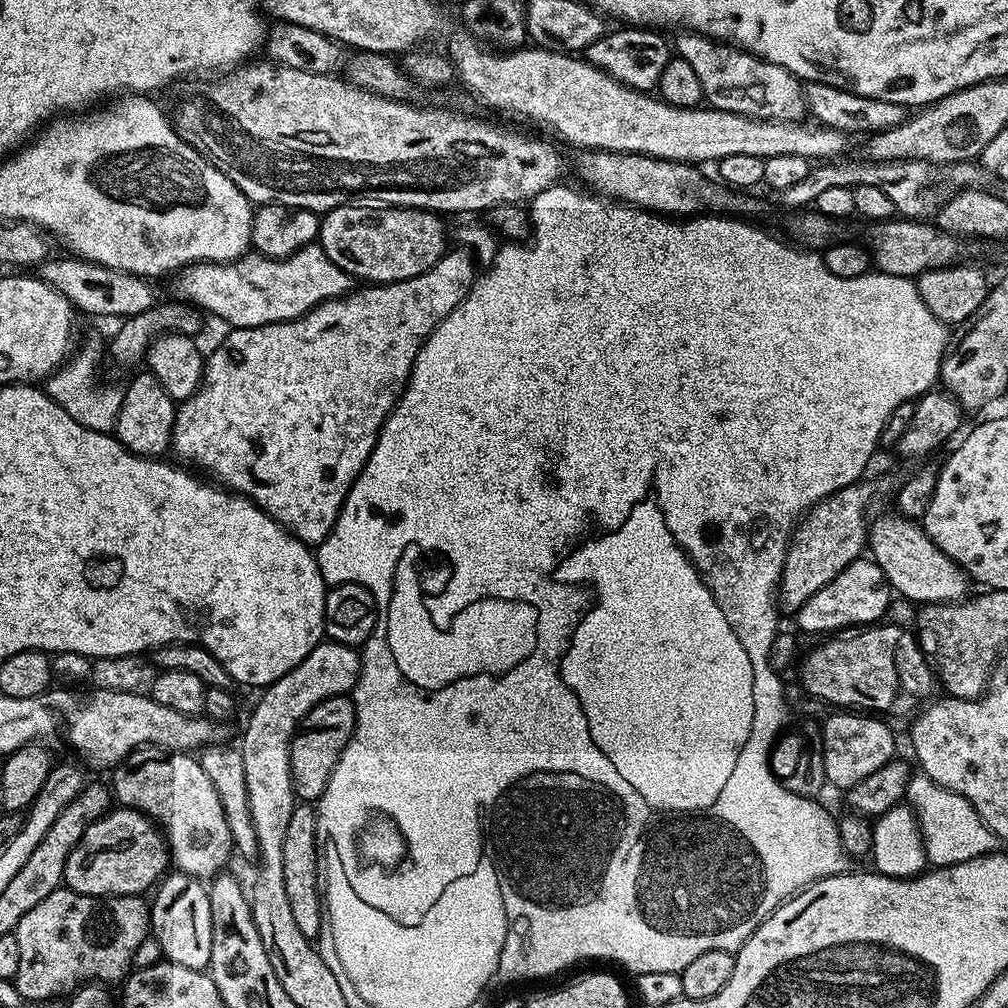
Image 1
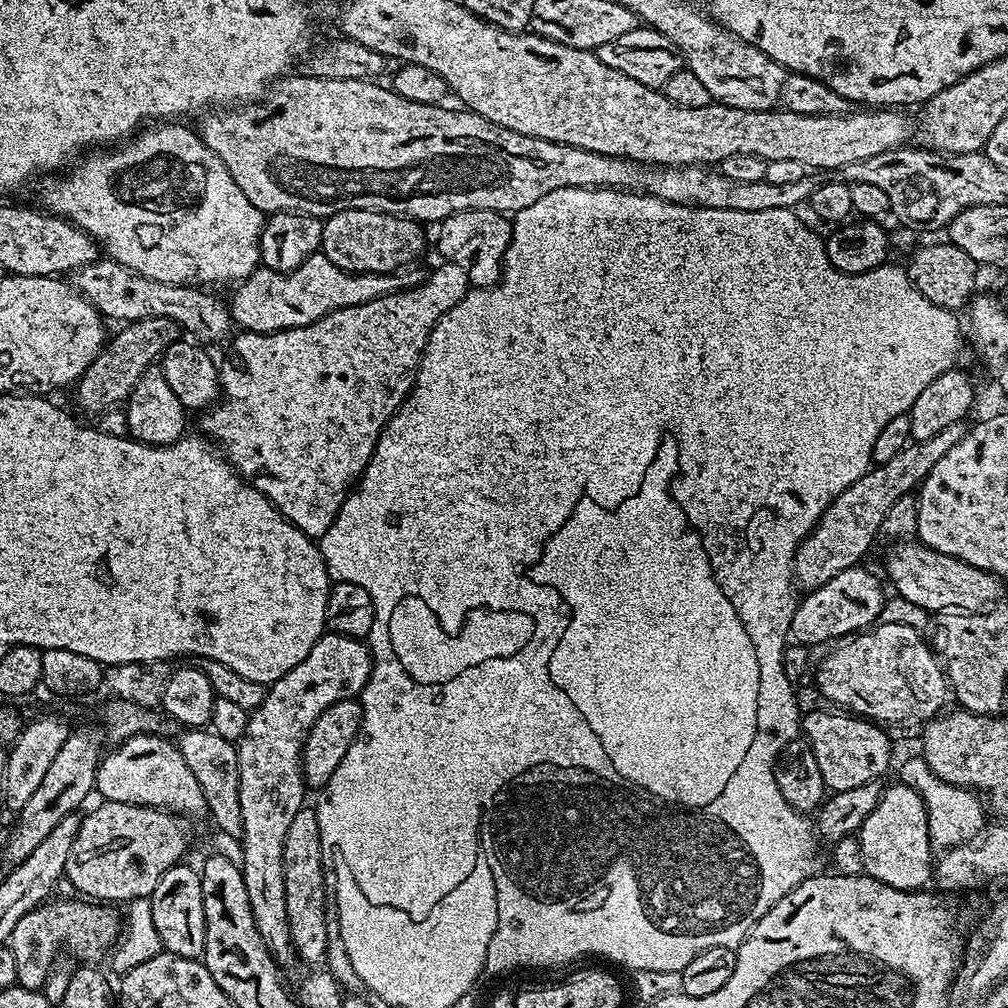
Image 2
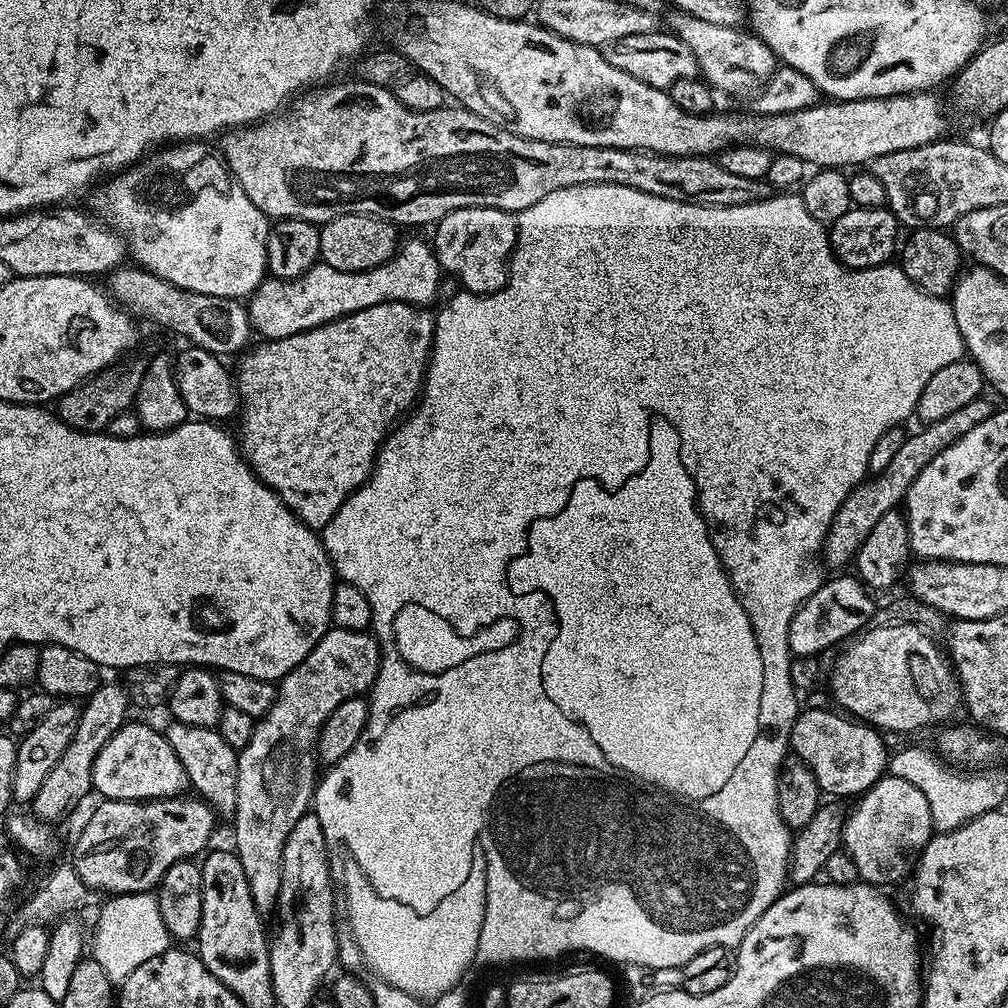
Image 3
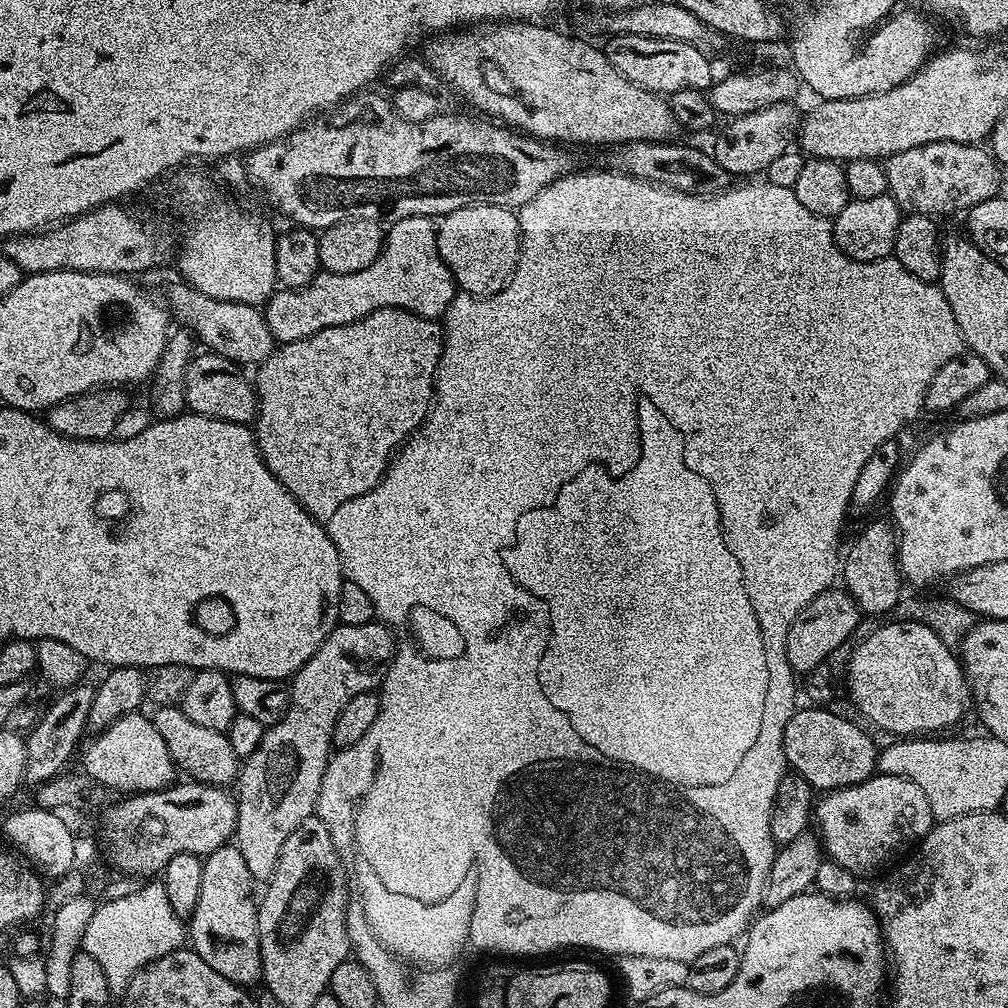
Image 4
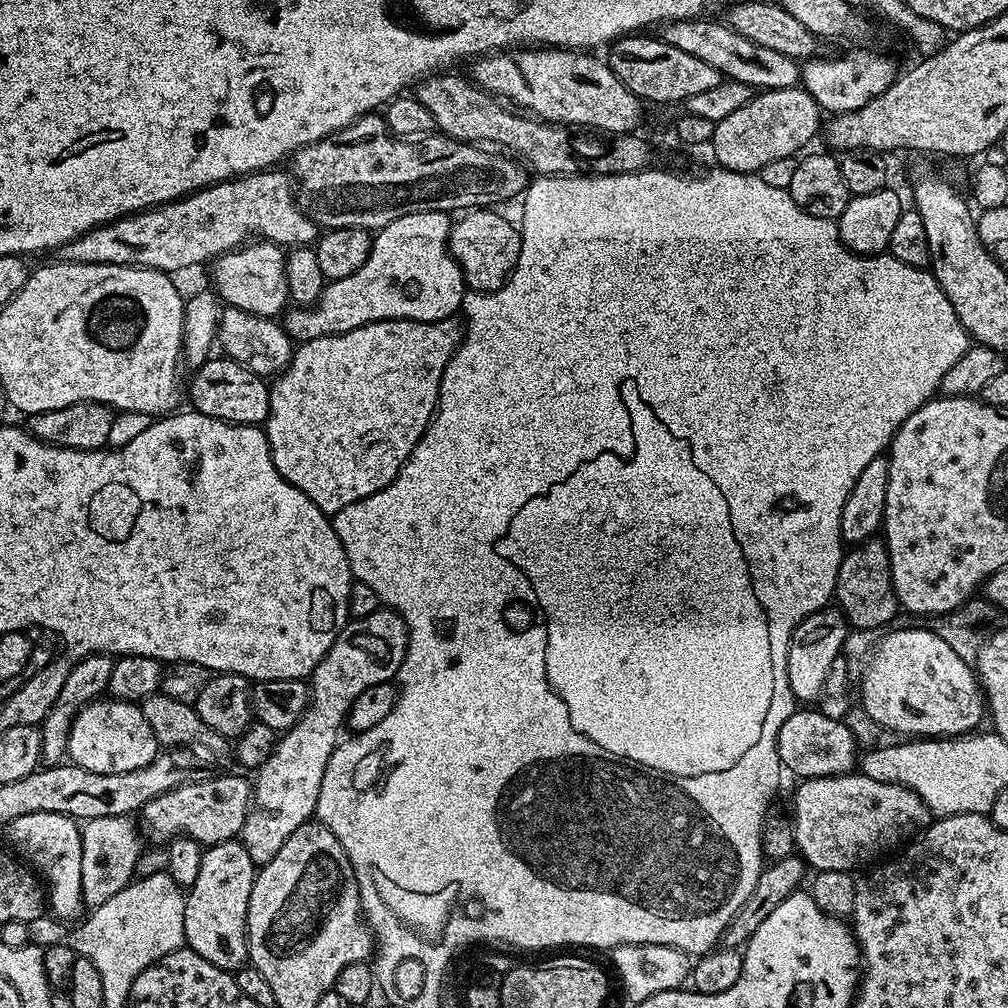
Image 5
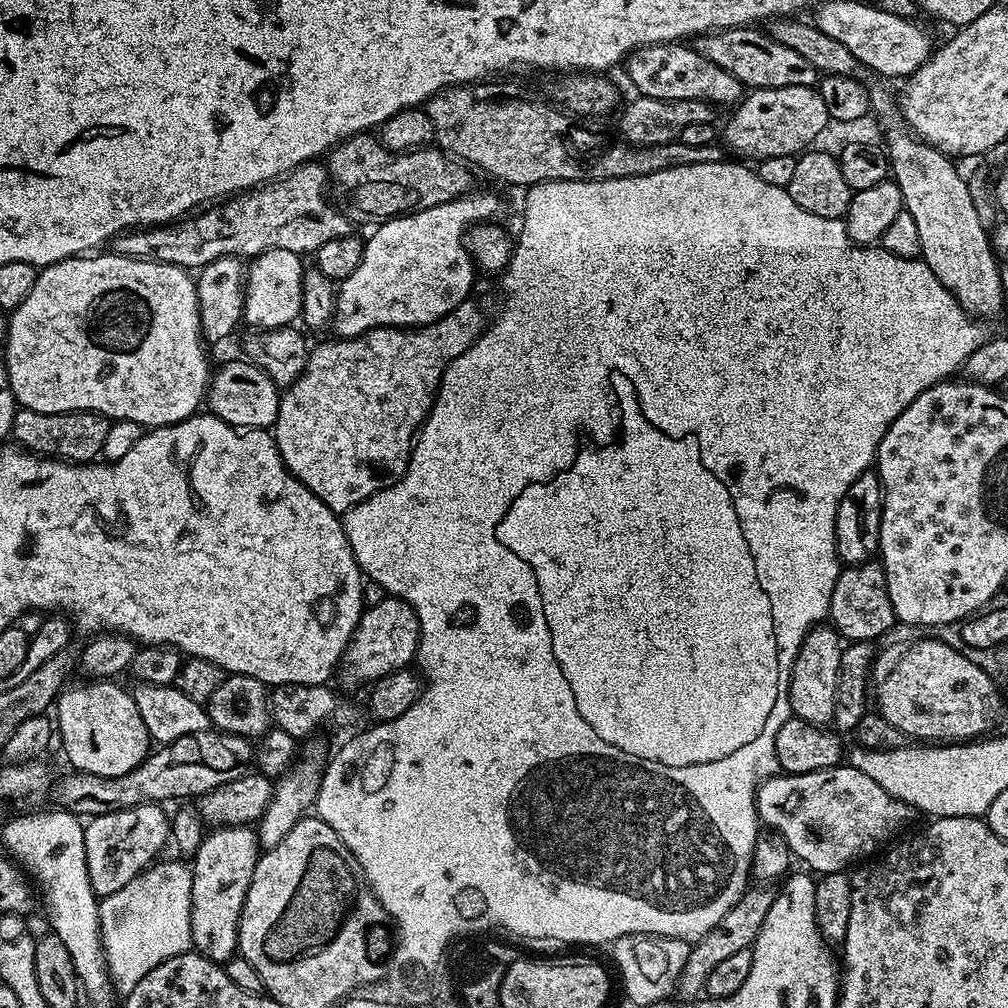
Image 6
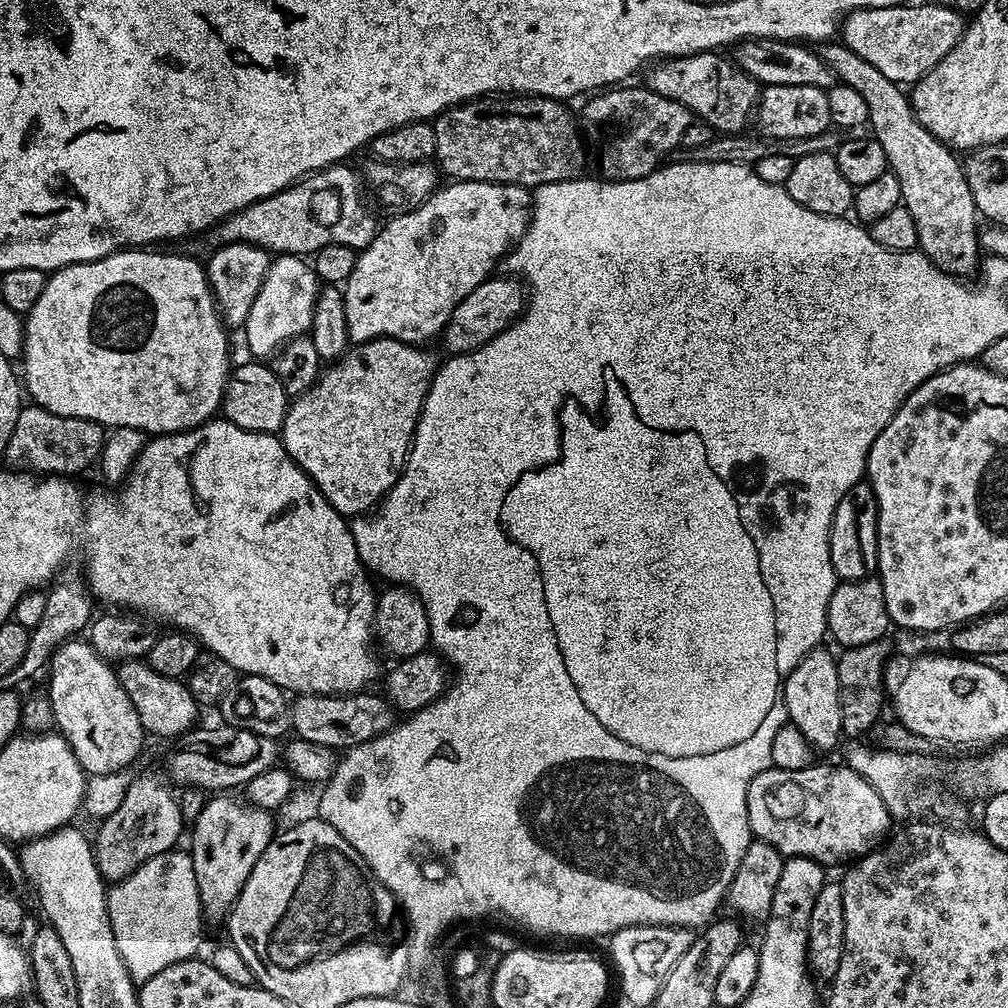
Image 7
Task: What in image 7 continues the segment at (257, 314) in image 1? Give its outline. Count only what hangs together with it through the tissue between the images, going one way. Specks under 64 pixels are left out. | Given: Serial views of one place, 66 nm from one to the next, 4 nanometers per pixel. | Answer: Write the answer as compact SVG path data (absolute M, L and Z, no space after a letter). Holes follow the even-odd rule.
M458 180L448 182L448 185L437 187L426 202L422 202L416 208L409 208L401 211L393 220L388 220L379 225L374 239L357 255L356 265L350 274L350 278L342 285L344 301L346 302L346 326L348 327L348 338L353 345L365 344L367 340L379 340L381 336L391 340L401 340L407 344L417 346L427 345L427 340L432 340L443 333L444 327L448 325L448 319L454 314L458 302L470 294L484 280L493 275L496 263L503 261L507 257L510 249L517 240L521 240L524 233L528 231L528 223L532 221L532 201L533 193L527 188L517 184L495 184L494 182L478 182L477 180Z

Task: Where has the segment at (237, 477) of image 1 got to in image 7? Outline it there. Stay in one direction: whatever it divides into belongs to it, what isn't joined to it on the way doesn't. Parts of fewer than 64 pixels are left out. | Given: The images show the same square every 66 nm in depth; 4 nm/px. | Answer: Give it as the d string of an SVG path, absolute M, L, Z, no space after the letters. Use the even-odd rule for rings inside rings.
M493 275L484 280L454 310L454 314L448 319L448 325L444 327L442 341L452 354L462 352L473 352L476 348L481 348L489 340L494 339L502 330L506 330L514 323L526 307L526 288L519 279L511 275ZM381 336L379 340L367 340L365 344L349 347L339 360L321 371L311 388L304 391L301 396L295 397L288 405L284 426L278 433L284 442L284 449L290 454L292 461L316 483L318 490L324 495L330 507L338 510L341 516L345 518L355 518L373 511L384 499L384 495L396 485L401 472L404 470L404 464L408 460L408 450L412 446L412 435L416 432L416 423L420 420L420 412L424 408L424 399L428 393L428 387L432 385L432 378L435 376L438 367L437 361L432 361L431 354L424 351L428 350L401 340L391 340L385 336Z

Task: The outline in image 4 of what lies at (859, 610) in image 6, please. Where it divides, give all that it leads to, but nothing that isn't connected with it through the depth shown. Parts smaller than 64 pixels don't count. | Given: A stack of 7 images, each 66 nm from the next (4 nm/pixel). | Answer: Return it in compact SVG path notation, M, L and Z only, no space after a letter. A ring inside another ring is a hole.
M884 518L884 520L872 520L869 522L868 525L865 526L864 529L861 530L860 533L857 534L856 536L856 541L853 542L852 545L849 546L847 545L846 551L843 553L842 556L842 588L843 591L849 592L849 594L852 595L854 598L854 602L858 607L860 607L861 613L865 617L868 616L884 616L887 617L889 613L891 613L891 610L899 601L902 599L902 592L900 592L900 584L902 585L902 577L900 574L900 559L896 557L898 554L898 533L896 530L895 524L892 523L891 519Z

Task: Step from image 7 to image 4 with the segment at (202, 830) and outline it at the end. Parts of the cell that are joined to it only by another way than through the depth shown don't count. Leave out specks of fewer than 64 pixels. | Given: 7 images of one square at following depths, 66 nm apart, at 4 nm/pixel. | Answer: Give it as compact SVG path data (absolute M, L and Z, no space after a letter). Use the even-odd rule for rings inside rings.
M225 846L203 857L202 884L197 904L186 924L186 936L192 951L218 970L230 982L249 986L261 979L260 939L256 910L257 897L252 897L254 881L246 861L235 846Z

